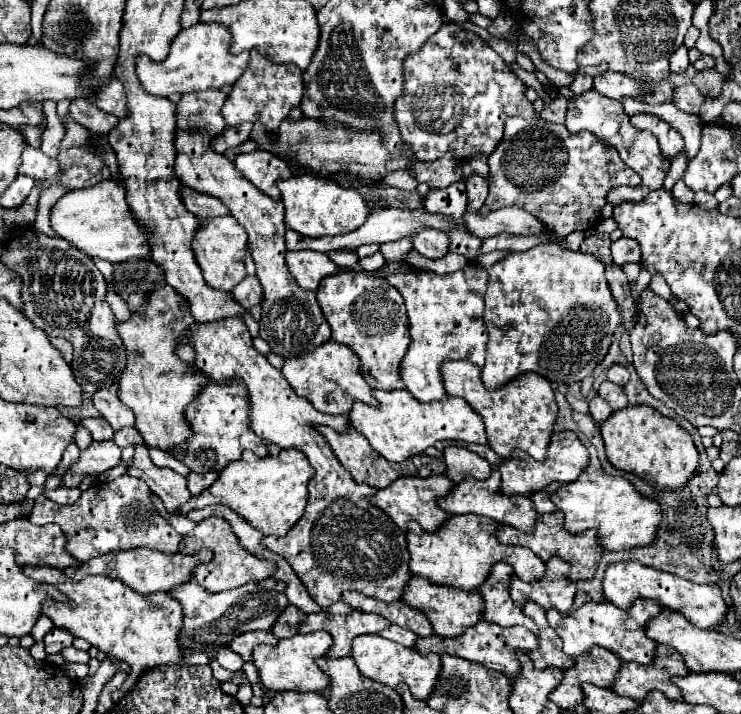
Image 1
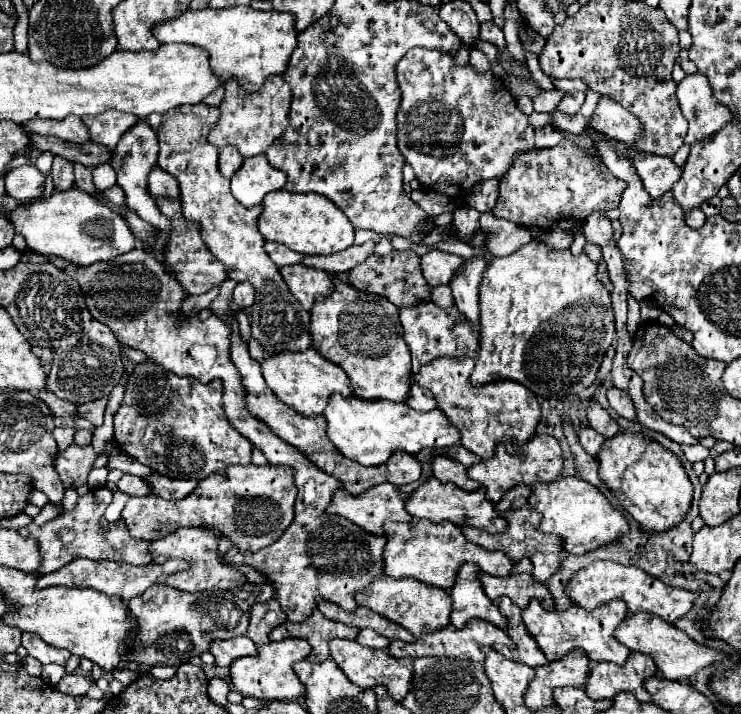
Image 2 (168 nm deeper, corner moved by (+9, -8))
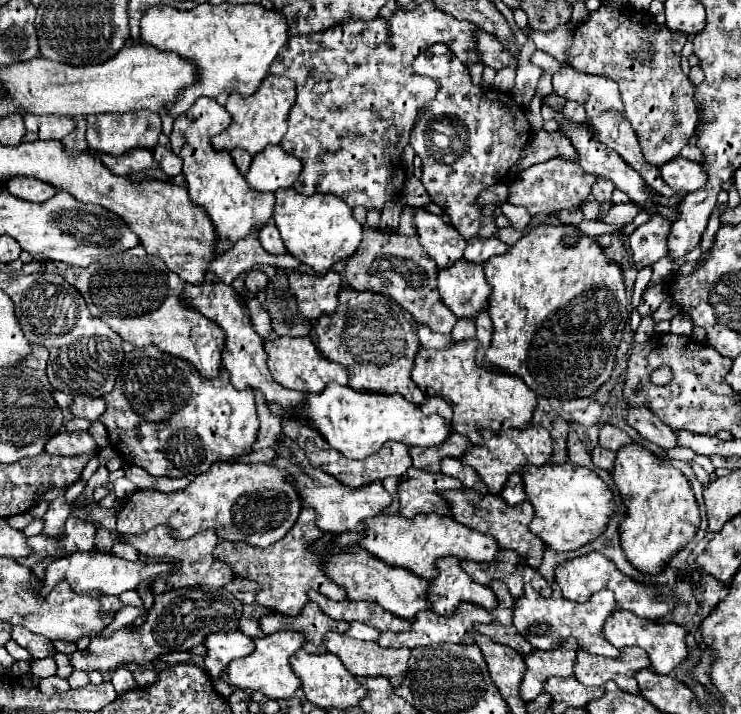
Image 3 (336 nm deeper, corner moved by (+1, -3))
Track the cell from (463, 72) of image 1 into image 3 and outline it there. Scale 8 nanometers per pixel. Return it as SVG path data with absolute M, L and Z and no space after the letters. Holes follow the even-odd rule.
M433 44L423 50L413 60L413 70L415 74L429 76L439 84L437 96L417 112L411 130L411 146L423 160L421 182L465 240L477 234L493 236L497 232L495 220L479 220L481 206L475 204L475 198L481 190L499 182L527 146L531 126L525 118L525 110L511 94L473 84L467 66L459 62L445 44Z

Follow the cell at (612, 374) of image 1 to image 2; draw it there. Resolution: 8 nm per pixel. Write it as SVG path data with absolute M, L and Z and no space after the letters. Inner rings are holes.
M611 387L611 389L607 391L607 399L609 399L611 409L613 409L619 417L637 423L637 411L635 411L635 405L633 405L633 401L629 399L629 395L625 395L625 391Z

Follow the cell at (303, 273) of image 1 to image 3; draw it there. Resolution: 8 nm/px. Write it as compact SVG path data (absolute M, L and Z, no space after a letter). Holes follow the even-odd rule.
M301 272L289 274L289 284L297 296L301 312L315 320L321 314L333 314L337 308L337 294L341 288L341 276L337 272L327 272L325 276L311 276Z

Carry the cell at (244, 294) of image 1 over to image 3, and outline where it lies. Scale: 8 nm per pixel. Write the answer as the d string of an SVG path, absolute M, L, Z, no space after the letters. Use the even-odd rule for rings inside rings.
M251 270L251 272L247 274L247 278L245 278L245 286L247 286L247 290L249 290L253 296L259 294L259 292L267 286L267 274L257 272L257 270Z

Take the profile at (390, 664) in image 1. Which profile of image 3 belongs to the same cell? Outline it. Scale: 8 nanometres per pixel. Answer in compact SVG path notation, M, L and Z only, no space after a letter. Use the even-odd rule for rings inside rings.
M325 634L325 646L339 656L353 676L387 676L399 688L405 682L409 648L381 648L377 642L349 638L347 634Z

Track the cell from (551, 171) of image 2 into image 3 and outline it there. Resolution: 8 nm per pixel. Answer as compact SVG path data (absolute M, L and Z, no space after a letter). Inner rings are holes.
M551 158L549 162L531 166L523 170L511 184L509 184L509 198L507 202L515 206L525 206L533 216L535 214L551 214L561 210L573 210L583 204L583 200L591 194L591 186L595 178L585 174L579 162L565 160L565 158Z

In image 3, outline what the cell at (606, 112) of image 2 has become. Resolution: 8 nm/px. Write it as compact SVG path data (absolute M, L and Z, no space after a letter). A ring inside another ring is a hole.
M565 66L553 76L553 90L565 100L575 100L583 104L589 118L601 116L607 110L625 114L617 82L611 78L579 74L571 66Z

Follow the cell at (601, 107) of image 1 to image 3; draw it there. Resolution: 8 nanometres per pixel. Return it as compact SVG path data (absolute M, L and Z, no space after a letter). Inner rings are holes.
M681 156L665 162L663 166L659 166L661 178L673 188L673 190L685 190L685 192L693 192L697 188L701 188L707 180L707 174L701 170L701 166L697 162L685 160Z

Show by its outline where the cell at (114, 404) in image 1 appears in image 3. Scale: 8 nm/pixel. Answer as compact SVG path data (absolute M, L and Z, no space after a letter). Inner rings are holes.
M77 396L75 402L73 402L73 406L71 406L73 416L87 418L91 422L99 420L105 410L107 410L105 398L89 398L89 396Z

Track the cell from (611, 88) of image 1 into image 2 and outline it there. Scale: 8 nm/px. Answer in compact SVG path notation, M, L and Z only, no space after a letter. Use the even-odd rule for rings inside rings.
M553 79L553 85L563 91L589 91L589 87L579 79Z

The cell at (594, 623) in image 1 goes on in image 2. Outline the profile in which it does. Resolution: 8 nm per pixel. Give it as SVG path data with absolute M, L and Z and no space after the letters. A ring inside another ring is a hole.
M531 599L529 607L523 609L523 625L529 631L529 635L537 641L539 649L545 653L549 661L561 659L573 647L581 647L591 661L611 661L623 665L629 657L629 649L615 639L613 631L625 617L627 617L627 607L621 599L603 603L603 607L597 607L593 611L585 611L577 605L571 605L565 611L545 611L541 603L537 603L537 599Z

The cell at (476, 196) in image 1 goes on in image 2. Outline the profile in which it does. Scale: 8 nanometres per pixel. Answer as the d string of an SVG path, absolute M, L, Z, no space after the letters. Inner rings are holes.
M459 207L455 209L455 227L457 233L461 235L463 243L469 243L469 235L473 235L473 231L479 231L479 211L471 209L471 207Z

